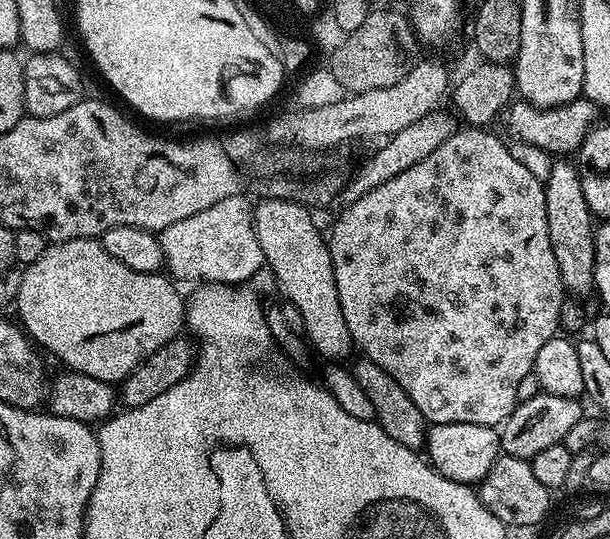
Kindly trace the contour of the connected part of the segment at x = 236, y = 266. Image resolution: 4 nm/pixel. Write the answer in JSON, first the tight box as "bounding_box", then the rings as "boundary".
{"bounding_box":[160,194,266,285],"boundary":[[[245,194],[224,197],[224,201],[216,201],[216,205],[208,205],[208,209],[200,209],[200,213],[192,213],[192,217],[184,217],[184,221],[176,221],[176,225],[168,225],[168,229],[160,232],[162,252],[166,258],[164,267],[175,280],[202,279],[198,281],[203,284],[242,285],[250,279],[253,280],[263,270],[266,258],[256,237],[252,203],[246,198]]]}

